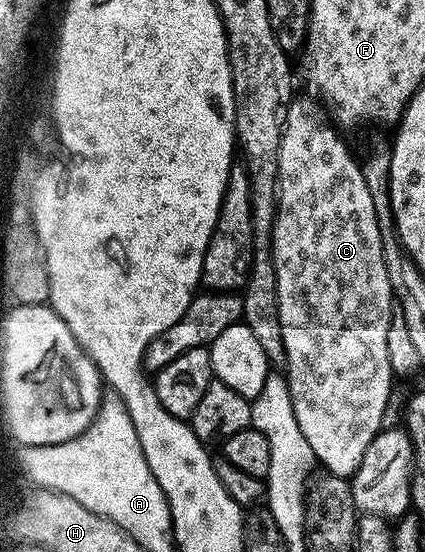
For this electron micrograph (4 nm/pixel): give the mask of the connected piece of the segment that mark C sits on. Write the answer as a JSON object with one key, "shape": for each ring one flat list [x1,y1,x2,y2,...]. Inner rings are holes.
{"shape":[[296,98,288,105,278,150,276,217,272,222,278,318,282,322,282,342,288,359,286,379,298,427,327,473,351,478,365,457,366,446,385,427,384,412,393,399,394,373,386,350,386,330,394,301,390,278,386,278,374,198,366,190,360,160,352,157,347,142,330,123,325,109,315,99,307,99]]}

